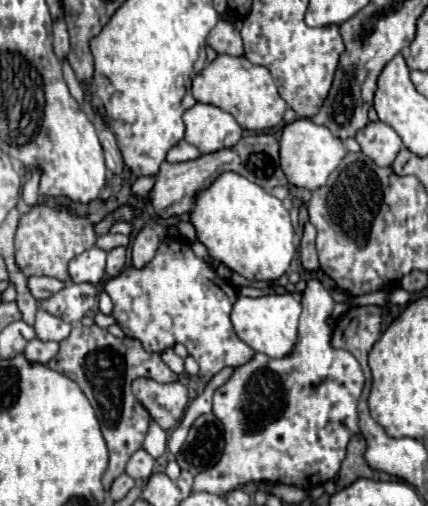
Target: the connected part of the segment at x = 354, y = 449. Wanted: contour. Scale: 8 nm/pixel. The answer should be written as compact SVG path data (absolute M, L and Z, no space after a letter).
M356 434L350 444L348 444L348 454L342 462L342 468L338 472L338 484L340 486L350 486L354 480L358 478L372 478L372 480L388 480L388 474L372 470L366 460L364 460L364 452L366 452L366 440Z

